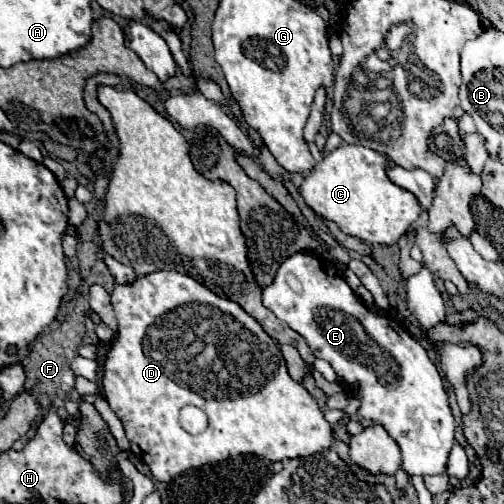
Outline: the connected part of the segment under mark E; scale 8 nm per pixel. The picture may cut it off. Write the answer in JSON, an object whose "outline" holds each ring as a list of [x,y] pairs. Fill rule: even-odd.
{"outline":[[[296,252],[296,256],[290,256],[280,264],[272,286],[262,290],[262,302],[276,314],[276,318],[286,322],[306,340],[316,358],[326,360],[334,368],[338,382],[350,396],[360,398],[358,414],[364,420],[372,420],[372,424],[380,424],[388,436],[396,440],[402,452],[402,468],[408,476],[444,472],[450,448],[454,444],[454,416],[448,406],[448,394],[444,390],[442,376],[438,374],[428,352],[406,330],[402,330],[392,318],[370,310],[354,294],[336,268],[306,252]]]}

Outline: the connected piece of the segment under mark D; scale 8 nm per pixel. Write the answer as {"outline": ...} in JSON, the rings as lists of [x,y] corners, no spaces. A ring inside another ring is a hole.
{"outline":[[[160,270],[140,276],[132,284],[116,286],[112,292],[112,308],[118,334],[104,362],[104,398],[122,420],[126,438],[130,446],[134,446],[130,450],[150,466],[156,480],[168,482],[176,474],[216,464],[238,454],[254,454],[276,462],[318,454],[332,444],[330,424],[304,386],[290,378],[278,342],[236,302],[216,296],[184,272]],[[188,404],[198,406],[208,416],[208,430],[198,436],[190,436],[178,422],[180,408]]]}

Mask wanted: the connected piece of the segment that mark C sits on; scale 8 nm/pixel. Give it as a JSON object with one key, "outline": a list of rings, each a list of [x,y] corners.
{"outline":[[[344,144],[326,154],[306,176],[298,188],[304,202],[324,220],[334,222],[344,234],[356,236],[366,244],[394,246],[420,214],[414,194],[390,182],[384,172],[386,156],[356,144]]]}

